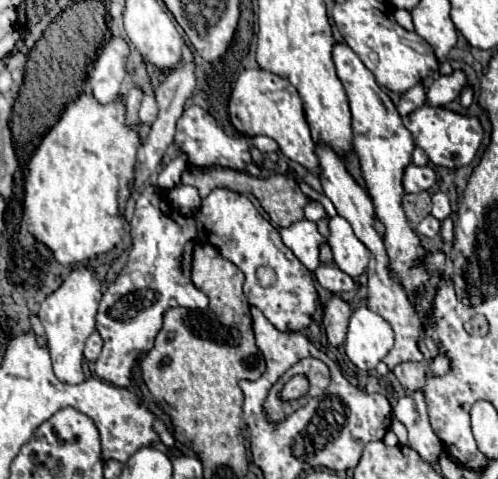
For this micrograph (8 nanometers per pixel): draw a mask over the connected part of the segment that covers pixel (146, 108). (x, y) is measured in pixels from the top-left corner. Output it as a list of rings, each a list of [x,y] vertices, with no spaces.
[[[146,95],[146,97],[142,99],[142,105],[140,105],[140,121],[142,121],[144,125],[152,125],[156,117],[158,117],[156,97],[154,97],[154,95]]]

